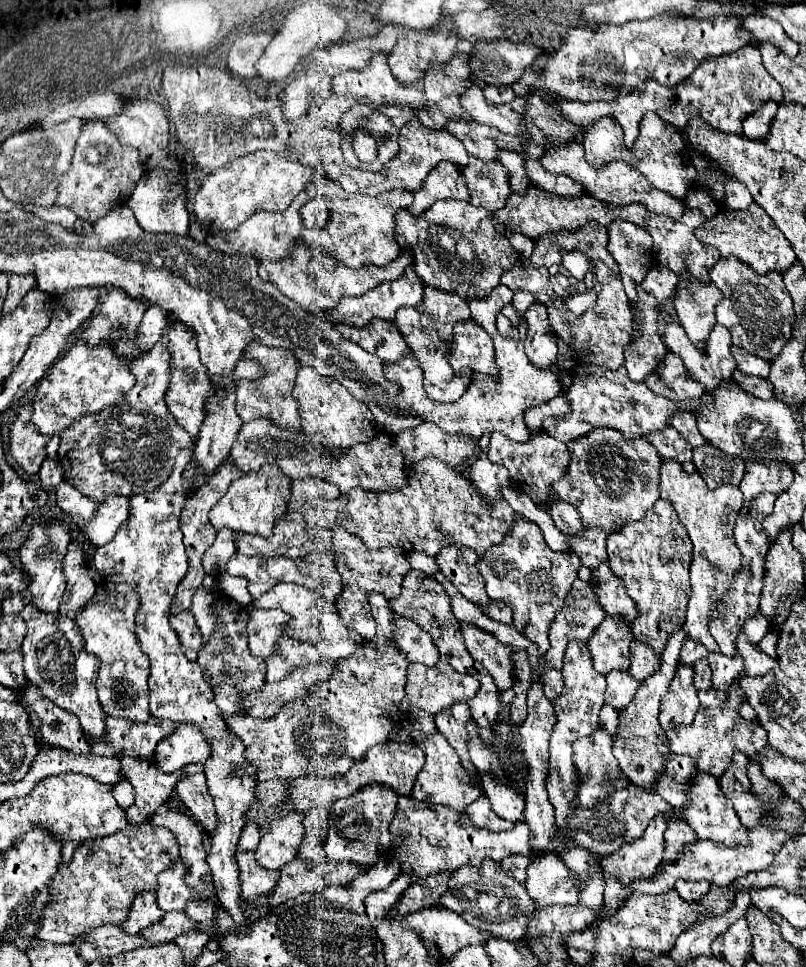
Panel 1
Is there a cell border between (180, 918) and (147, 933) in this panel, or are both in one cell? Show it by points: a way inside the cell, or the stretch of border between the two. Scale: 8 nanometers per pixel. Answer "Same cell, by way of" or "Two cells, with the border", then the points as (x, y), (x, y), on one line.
Same cell, by way of (168, 934)

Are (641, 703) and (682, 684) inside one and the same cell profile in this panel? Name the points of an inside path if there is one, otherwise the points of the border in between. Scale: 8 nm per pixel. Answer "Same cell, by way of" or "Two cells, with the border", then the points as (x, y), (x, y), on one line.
Two cells, with the border (666, 731), (660, 724), (659, 711), (662, 698), (668, 693), (678, 666)

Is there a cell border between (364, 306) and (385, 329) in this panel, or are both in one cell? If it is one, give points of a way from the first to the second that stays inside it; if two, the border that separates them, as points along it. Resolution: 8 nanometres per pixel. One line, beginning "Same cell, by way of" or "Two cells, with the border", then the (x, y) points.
Two cells, with the border (333, 324), (336, 322), (341, 322), (347, 324), (348, 326), (362, 327), (368, 324), (368, 322), (373, 317), (388, 320), (394, 319)

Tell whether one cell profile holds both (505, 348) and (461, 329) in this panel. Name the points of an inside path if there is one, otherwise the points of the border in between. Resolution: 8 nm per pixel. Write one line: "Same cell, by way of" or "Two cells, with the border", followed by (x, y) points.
Two cells, with the border (471, 319), (472, 322), (481, 326), (493, 338), (498, 376), (473, 373)

